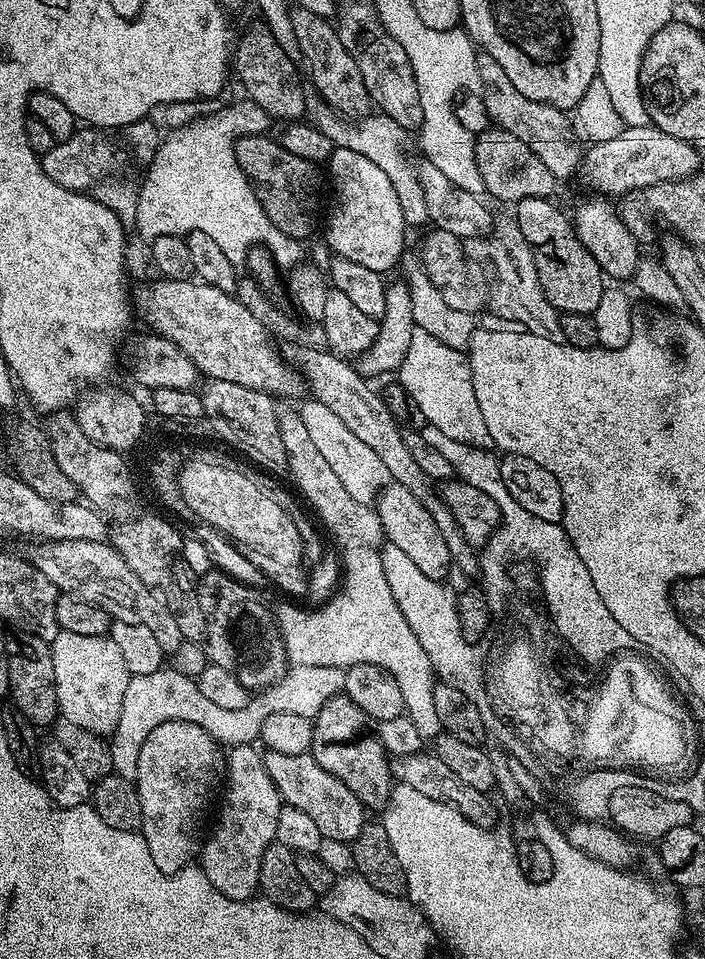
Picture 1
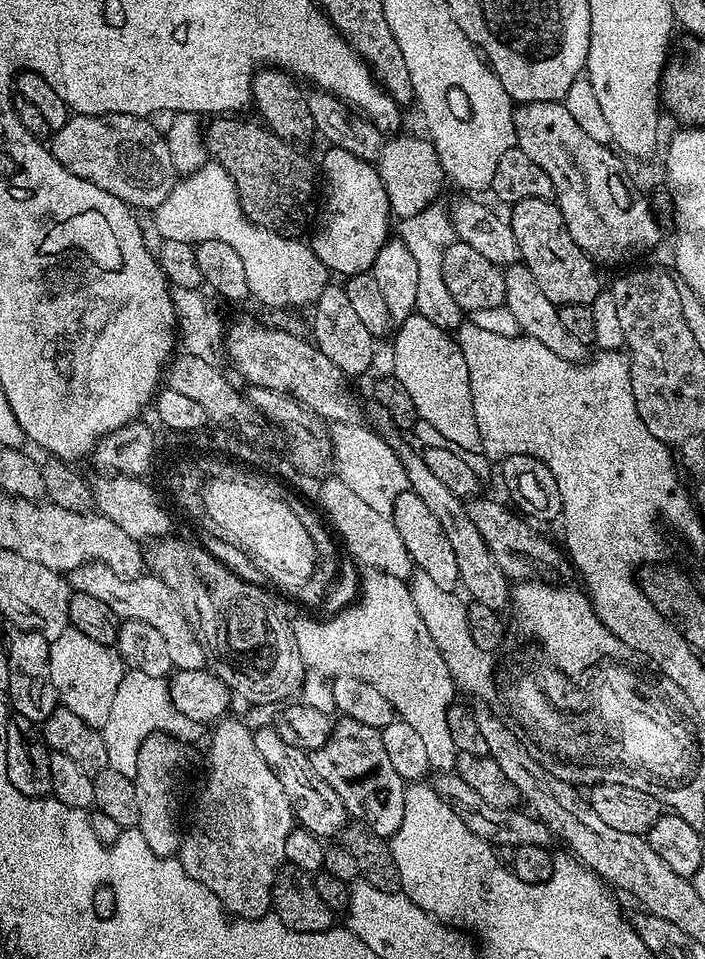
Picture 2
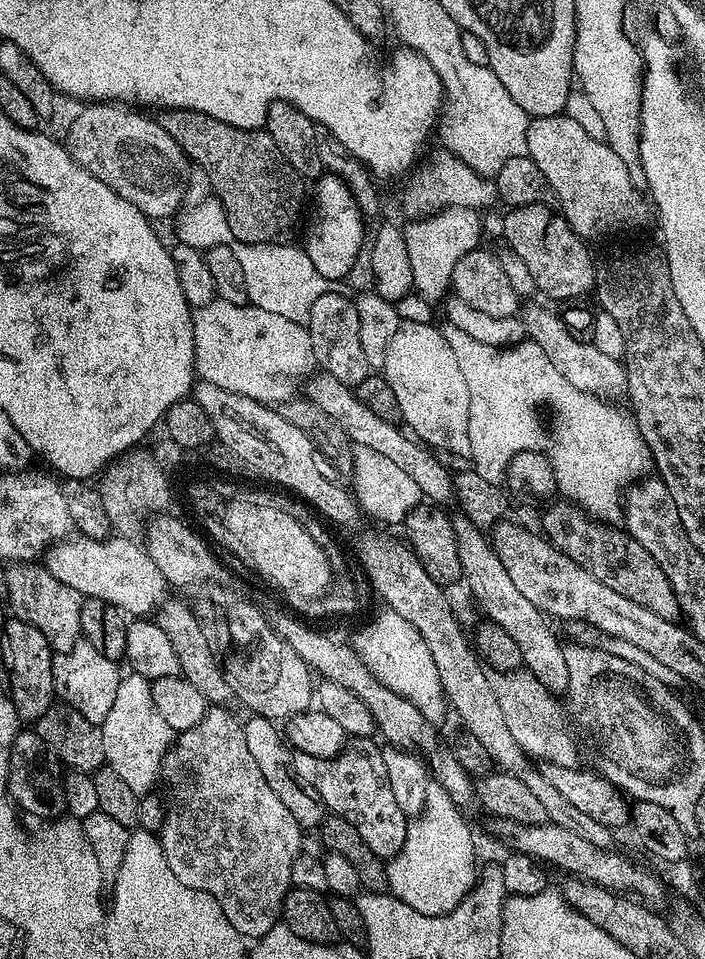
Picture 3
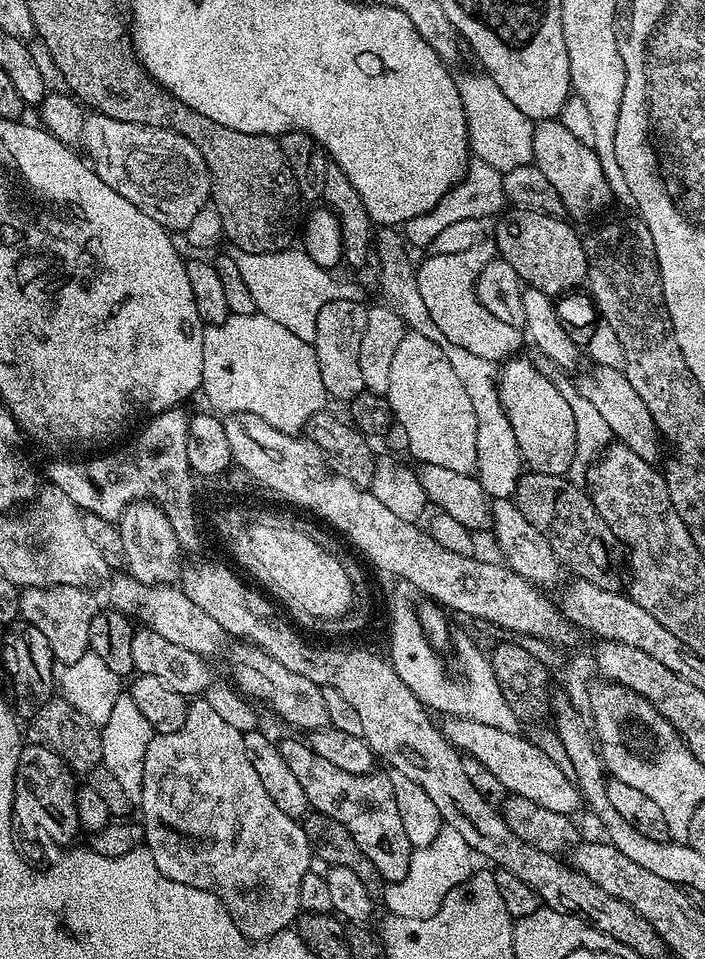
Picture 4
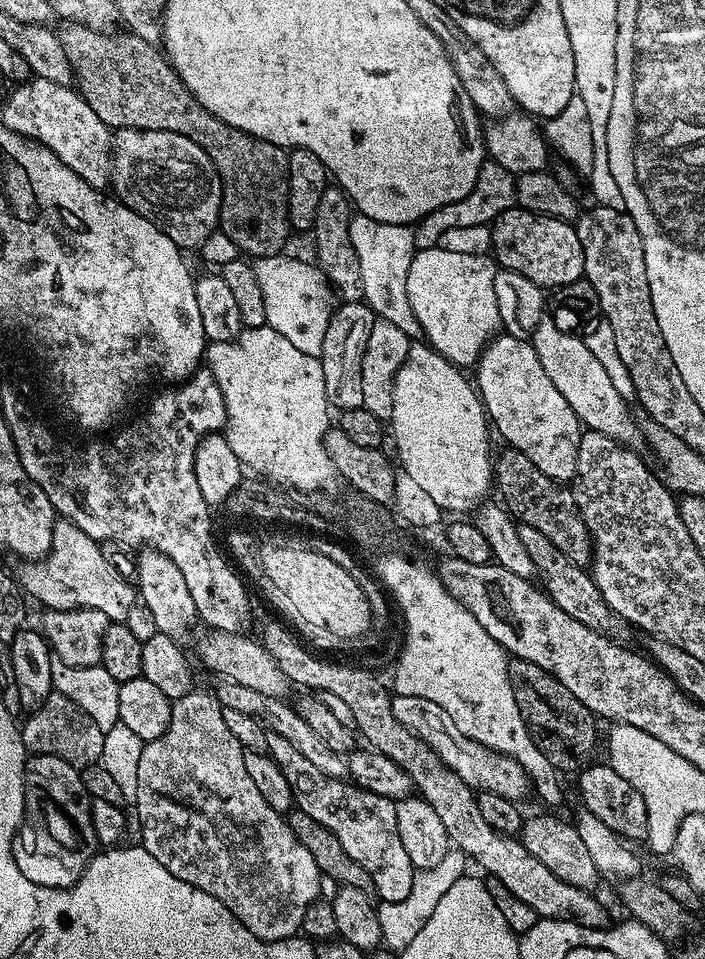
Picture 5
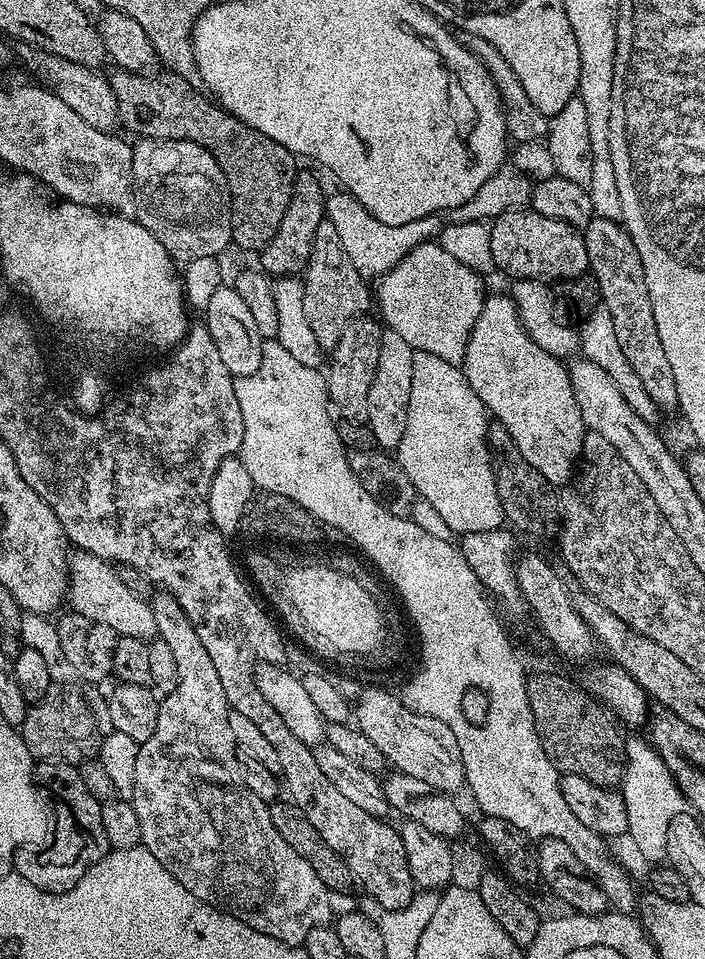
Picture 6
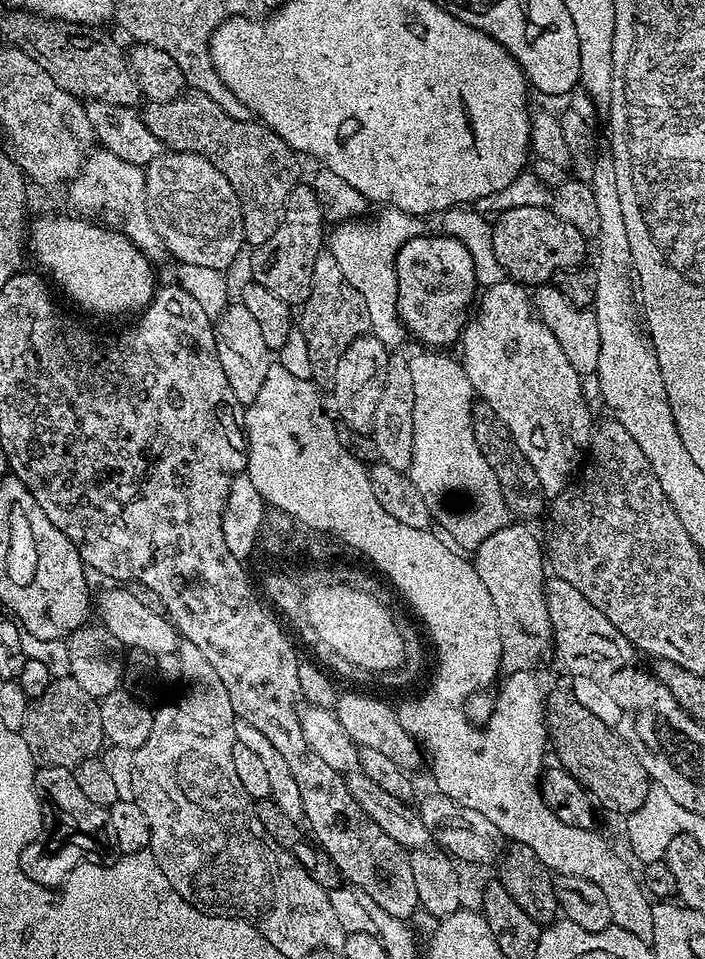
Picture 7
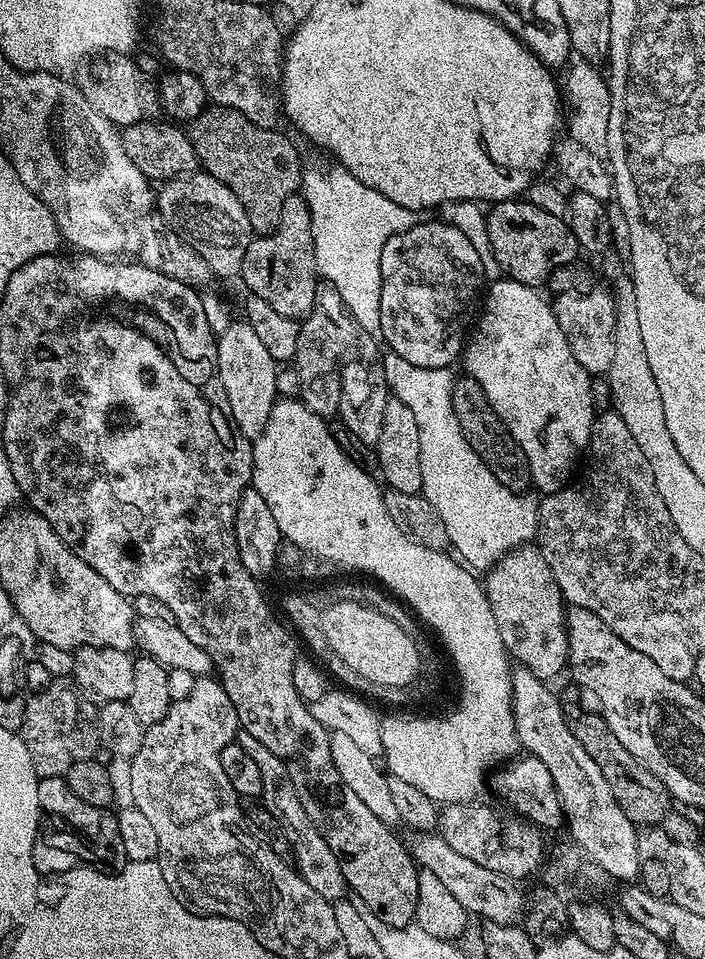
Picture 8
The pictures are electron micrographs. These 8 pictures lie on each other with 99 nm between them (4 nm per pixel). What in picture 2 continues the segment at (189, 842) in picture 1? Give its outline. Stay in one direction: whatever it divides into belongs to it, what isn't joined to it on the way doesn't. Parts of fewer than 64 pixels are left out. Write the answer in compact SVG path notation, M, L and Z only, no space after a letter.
M155 732L146 738L138 752L137 774L134 779L140 815L140 839L150 840L154 854L165 858L177 855L182 839L181 833L176 833L176 796L172 793L176 788L176 775L180 772L180 764L188 760L188 752L180 743L177 737L165 732Z

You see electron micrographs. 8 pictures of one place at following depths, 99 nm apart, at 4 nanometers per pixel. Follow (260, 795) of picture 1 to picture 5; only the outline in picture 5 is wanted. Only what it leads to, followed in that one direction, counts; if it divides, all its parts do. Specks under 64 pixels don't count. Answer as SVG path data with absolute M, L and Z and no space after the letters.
M215 691L187 692L182 698L174 701L170 726L166 734L162 734L162 738L145 743L138 761L138 790L134 801L136 816L140 819L140 836L144 839L141 840L142 846L158 864L164 867L164 871L174 874L174 878L186 882L190 888L202 890L206 896L218 898L218 902L225 904L228 911L234 914L234 918L238 918L238 922L242 922L242 926L250 930L252 936L257 936L261 942L284 942L300 932L302 918L306 918L306 910L310 910L310 906L321 895L322 873L318 862L314 862L314 854L310 854L310 850L306 850L306 846L302 846L302 842L294 838L294 830L290 830L287 819L281 812L274 810L274 806L267 804L266 798L262 798L262 793L258 791L258 786L254 786L254 781L250 779L250 773L246 770L244 761L246 750L226 727L224 709Z

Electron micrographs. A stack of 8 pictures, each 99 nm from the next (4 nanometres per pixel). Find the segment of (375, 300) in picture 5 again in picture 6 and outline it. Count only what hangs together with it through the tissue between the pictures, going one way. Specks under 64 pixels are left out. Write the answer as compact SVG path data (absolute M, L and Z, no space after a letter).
M343 190L325 199L325 217L337 227L342 248L363 279L371 280L388 272L408 256L419 244L437 239L444 225L443 217L436 213L401 226L388 226L378 221L357 199Z

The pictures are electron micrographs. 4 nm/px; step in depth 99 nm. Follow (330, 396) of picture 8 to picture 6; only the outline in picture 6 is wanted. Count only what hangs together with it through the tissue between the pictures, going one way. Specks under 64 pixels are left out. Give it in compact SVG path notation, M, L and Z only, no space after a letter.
M324 219L318 222L318 230L314 234L314 246L310 250L308 267L302 273L304 293L302 294L302 310L306 310L306 319L310 322L310 330L314 330L314 338L318 338L318 344L322 350L331 350L338 346L338 338L342 338L342 330L357 316L367 313L368 303L373 303L374 296L369 286L359 274L346 250L342 248L342 241L338 238L337 227L333 222Z

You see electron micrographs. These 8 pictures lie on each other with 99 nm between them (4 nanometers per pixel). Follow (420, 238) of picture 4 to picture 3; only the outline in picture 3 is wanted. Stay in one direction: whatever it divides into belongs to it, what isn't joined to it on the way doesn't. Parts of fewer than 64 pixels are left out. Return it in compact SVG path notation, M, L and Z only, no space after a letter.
M439 151L428 161L425 159L424 169L411 177L413 180L404 192L405 221L411 222L417 218L431 216L433 212L440 212L450 206L485 210L484 208L490 207L492 203L497 203L496 186L489 177L470 170L470 166L466 166L466 162L462 162L462 158L456 157L452 152Z

